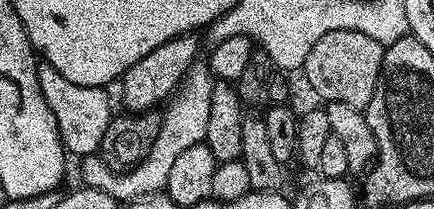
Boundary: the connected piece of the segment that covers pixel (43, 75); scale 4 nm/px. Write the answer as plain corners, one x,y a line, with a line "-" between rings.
46,63
37,64
36,70
42,95
46,95
50,111
54,111
54,119
58,123
65,150
69,154
76,153
75,155
97,152
102,143
102,135
106,135
106,127
110,127
114,116
112,101
108,98
109,90
104,87
82,87
78,83
70,83
70,79
62,75
62,71

